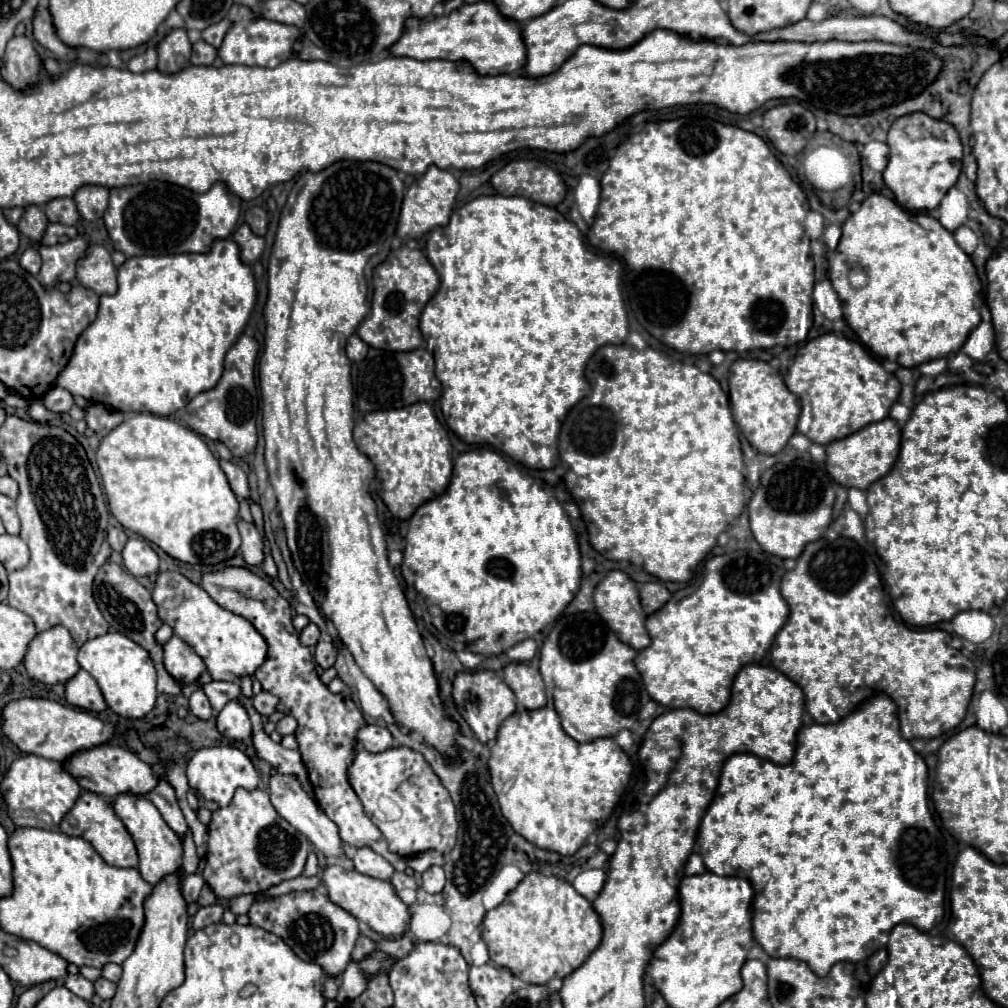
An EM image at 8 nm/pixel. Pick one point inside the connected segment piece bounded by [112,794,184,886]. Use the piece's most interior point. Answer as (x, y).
(160, 850)

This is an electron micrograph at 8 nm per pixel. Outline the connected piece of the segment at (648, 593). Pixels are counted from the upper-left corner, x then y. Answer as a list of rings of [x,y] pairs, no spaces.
[[[646,582],[640,586],[640,600],[646,614],[660,610],[670,598],[670,592],[662,582]]]

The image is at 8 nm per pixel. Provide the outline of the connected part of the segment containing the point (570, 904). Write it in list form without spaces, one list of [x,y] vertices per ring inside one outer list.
[[[528,872],[506,900],[484,916],[482,938],[496,966],[510,968],[528,984],[546,984],[552,978],[566,978],[590,956],[602,940],[602,924],[592,904],[570,882]]]

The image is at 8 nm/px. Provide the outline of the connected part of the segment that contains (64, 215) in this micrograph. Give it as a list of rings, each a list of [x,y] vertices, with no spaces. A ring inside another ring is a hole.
[[[56,198],[56,200],[50,200],[44,206],[44,212],[48,216],[48,222],[60,222],[60,224],[76,226],[76,222],[80,220],[78,208],[76,208],[76,204],[74,204],[72,198]]]

